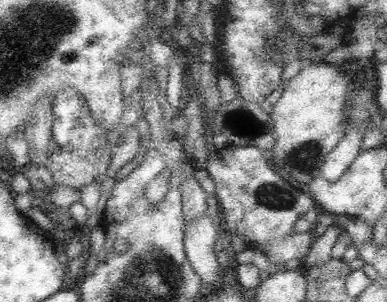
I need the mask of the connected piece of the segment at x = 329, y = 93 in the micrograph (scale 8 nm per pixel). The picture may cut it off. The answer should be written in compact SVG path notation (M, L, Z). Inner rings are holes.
M307 62L303 70L283 85L282 91L270 113L274 143L268 154L282 179L299 190L306 189L312 179L321 175L326 156L344 137L348 81L343 68L338 71L334 63Z

